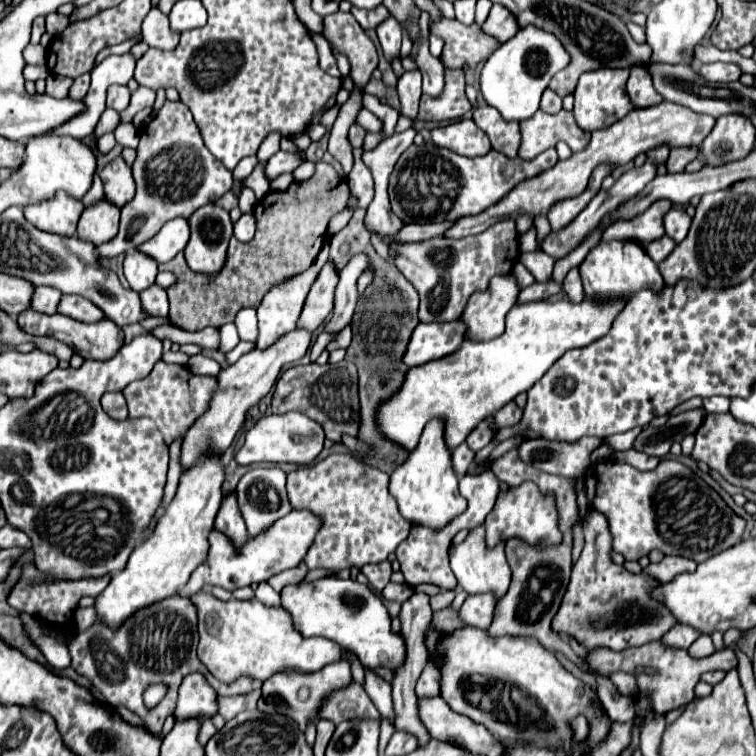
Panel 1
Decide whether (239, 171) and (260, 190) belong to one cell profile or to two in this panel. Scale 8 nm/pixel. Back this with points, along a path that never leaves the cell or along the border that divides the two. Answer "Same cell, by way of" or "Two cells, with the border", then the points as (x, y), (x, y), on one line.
Two cells, with the border (241, 185), (242, 180), (246, 179), (248, 176), (251, 176), (254, 173), (254, 170), (258, 167), (258, 164), (260, 162)

